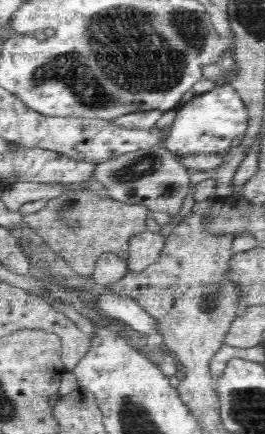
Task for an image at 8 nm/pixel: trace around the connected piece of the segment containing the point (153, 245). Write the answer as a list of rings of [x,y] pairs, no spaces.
[[[162,227],[160,232],[150,232],[145,229],[141,234],[135,234],[129,240],[127,270],[141,272],[152,265],[161,255],[166,242],[168,229]]]

